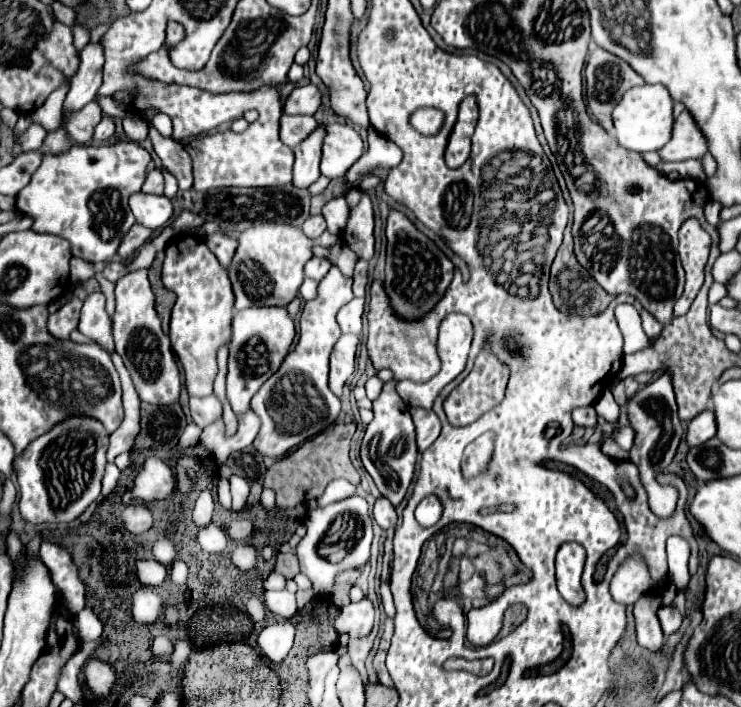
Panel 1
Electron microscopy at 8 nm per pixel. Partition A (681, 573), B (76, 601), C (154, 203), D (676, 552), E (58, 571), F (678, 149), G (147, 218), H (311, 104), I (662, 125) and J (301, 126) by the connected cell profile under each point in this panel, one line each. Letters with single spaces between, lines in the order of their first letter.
A D
B E
C G
F
H
I
J

